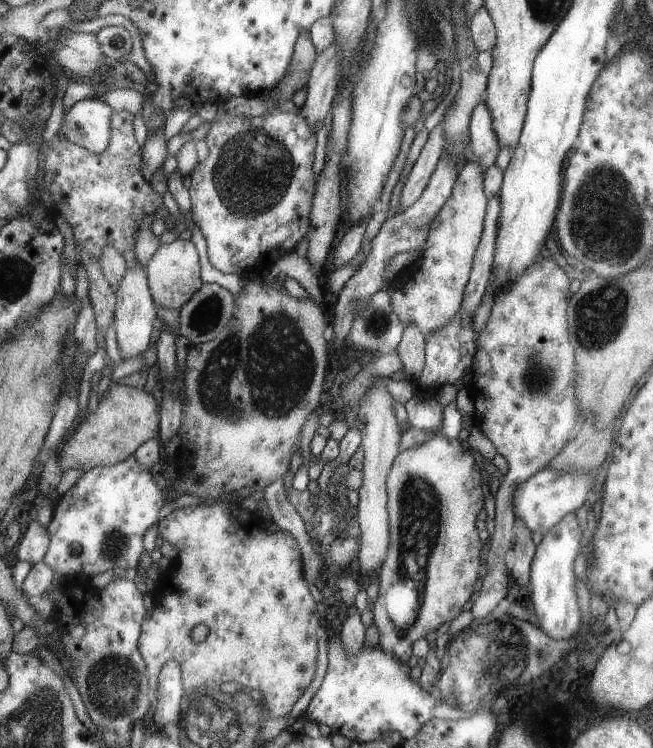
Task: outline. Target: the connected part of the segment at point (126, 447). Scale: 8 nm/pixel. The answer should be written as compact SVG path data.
M110 383L108 394L99 400L96 410L85 419L74 436L59 453L62 471L80 469L90 471L99 466L114 466L137 451L148 439L153 439L160 430L161 407L159 394L148 394L142 388Z

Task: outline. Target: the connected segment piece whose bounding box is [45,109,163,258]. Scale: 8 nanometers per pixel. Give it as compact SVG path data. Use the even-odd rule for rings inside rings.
M114 109L111 127L113 135L104 154L86 150L68 137L60 136L60 132L51 140L46 151L45 186L49 189L46 189L49 203L57 214L67 219L73 229L74 239L83 243L86 252L92 252L98 258L105 255L109 246L116 248L120 254L134 250L143 218L163 206L162 196L140 174L142 148L134 136L134 116L129 111Z

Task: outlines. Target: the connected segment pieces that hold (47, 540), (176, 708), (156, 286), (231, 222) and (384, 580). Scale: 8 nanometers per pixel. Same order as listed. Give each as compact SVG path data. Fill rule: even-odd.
M36 518L31 522L27 533L19 544L18 558L20 561L36 565L45 560L46 555L50 552L51 544L50 528L44 527L44 524Z
M169 660L162 667L158 679L156 694L158 704L153 717L153 726L158 729L158 732L164 732L168 724L181 722L180 702L182 702L183 691L182 668L176 660Z
M176 239L170 244L161 244L148 262L147 281L156 306L179 310L184 307L202 286L198 251L192 241Z
M221 109L217 121L212 122L206 144L209 152L205 160L197 164L190 174L189 196L192 202L192 217L208 248L209 262L220 272L240 276L261 276L310 228L310 206L314 196L316 176L312 172L316 134L309 121L296 112L272 109L261 116L230 116Z
M442 434L402 451L394 459L388 484L393 543L380 570L379 595L372 610L380 633L379 648L394 652L404 664L414 660L413 644L456 618L474 592L480 576L480 540L474 522L484 508L484 474L482 465L460 439ZM396 584L408 584L414 590L416 616L390 626L390 622L381 621L381 608L388 590Z

